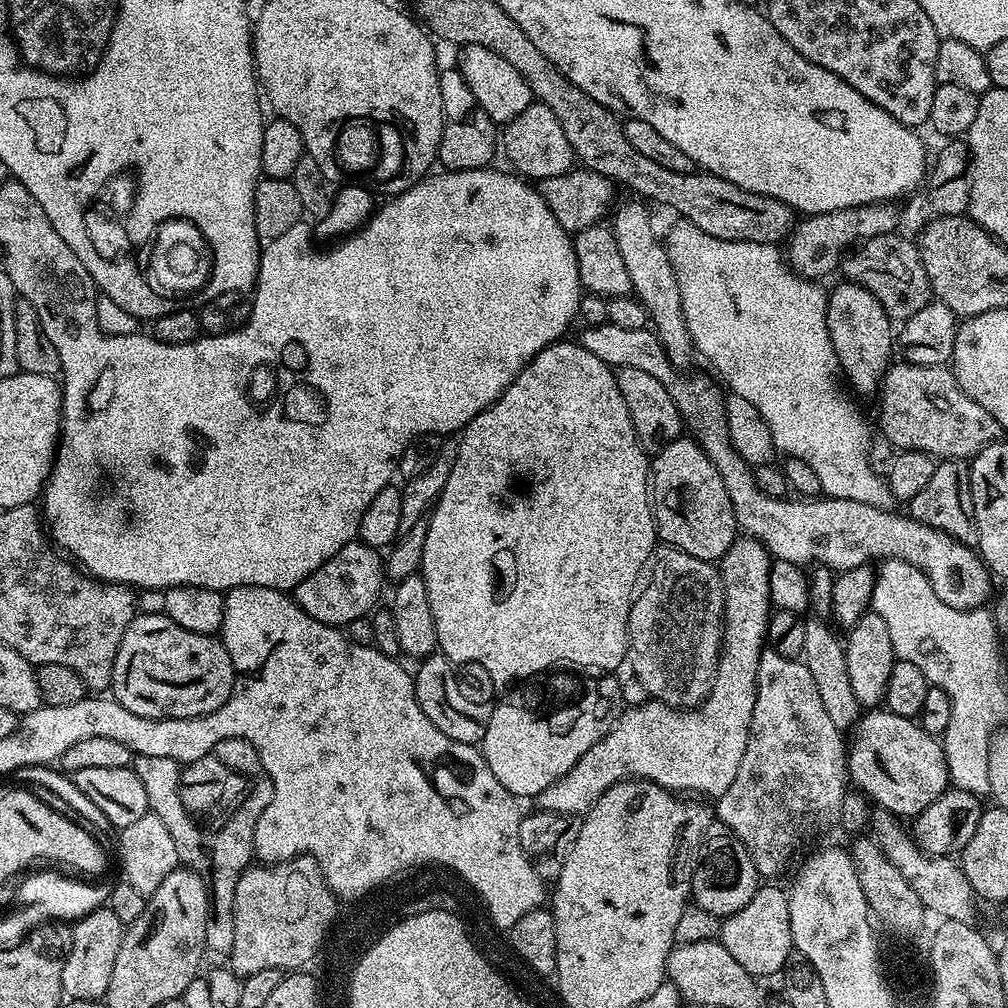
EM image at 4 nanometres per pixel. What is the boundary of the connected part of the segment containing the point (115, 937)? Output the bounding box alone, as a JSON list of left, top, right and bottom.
[62,906,126,1001]

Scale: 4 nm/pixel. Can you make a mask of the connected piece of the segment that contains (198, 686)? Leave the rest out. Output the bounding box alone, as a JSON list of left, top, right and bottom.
[111,611,234,720]

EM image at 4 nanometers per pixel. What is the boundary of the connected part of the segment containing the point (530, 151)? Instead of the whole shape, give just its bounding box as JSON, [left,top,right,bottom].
[502,102,574,182]

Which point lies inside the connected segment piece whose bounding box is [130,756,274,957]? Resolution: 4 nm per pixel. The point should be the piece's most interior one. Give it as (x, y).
(225, 853)

